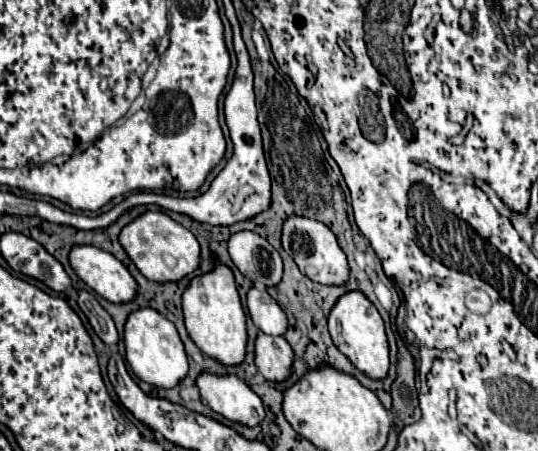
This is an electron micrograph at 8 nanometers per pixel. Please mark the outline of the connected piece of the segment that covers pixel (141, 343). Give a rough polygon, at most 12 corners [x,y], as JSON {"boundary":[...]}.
{"boundary":[[155,309],[125,323],[127,363],[141,381],[173,389],[189,361],[175,325]]}

